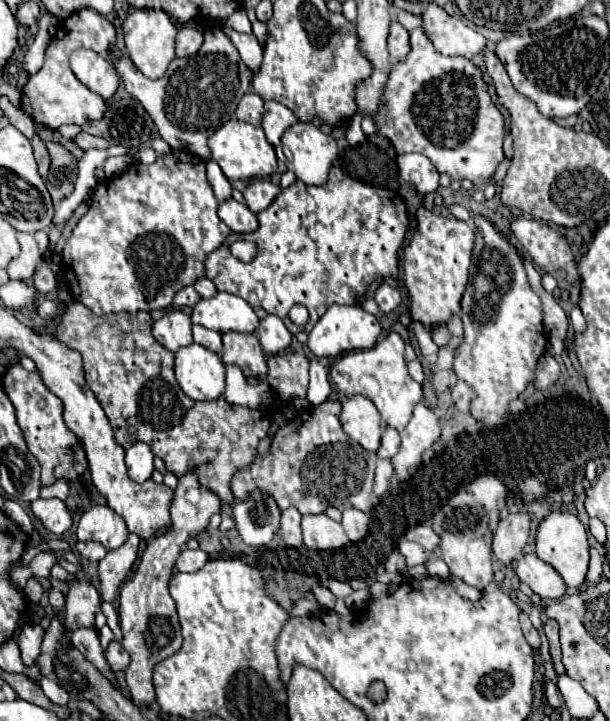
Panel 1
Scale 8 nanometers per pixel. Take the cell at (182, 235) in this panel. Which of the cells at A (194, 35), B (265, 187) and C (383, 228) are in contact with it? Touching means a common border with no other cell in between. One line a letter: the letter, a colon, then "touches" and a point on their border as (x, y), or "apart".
A: apart
B: apart
C: touches (213, 251)

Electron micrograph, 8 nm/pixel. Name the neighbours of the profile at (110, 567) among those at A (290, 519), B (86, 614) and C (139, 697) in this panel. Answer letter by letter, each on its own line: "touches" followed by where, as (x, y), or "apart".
A: apart
B: touches (99, 593)
C: touches (120, 587)

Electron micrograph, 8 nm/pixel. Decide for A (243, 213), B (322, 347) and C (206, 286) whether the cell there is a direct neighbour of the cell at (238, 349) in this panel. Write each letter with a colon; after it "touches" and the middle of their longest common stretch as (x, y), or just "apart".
A: apart
B: apart
C: apart

